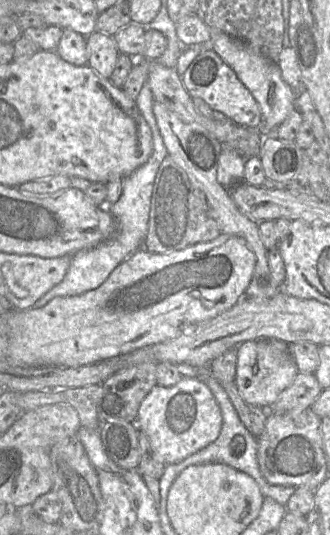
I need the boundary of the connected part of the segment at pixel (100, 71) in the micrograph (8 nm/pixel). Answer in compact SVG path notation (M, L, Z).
M93 32L86 37L89 65L99 76L109 78L117 62L120 51L113 36Z

